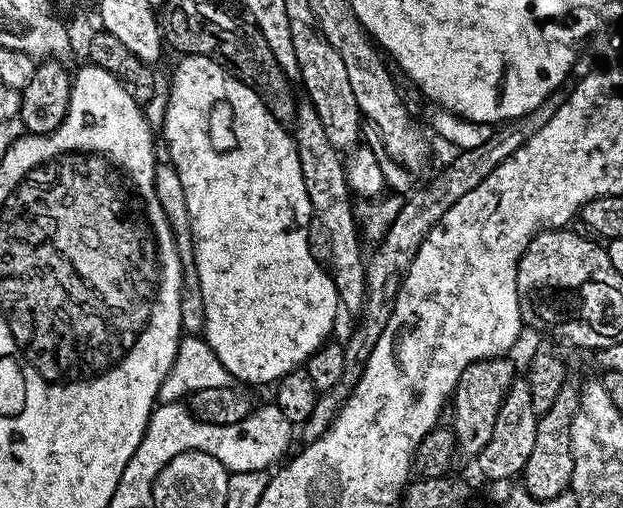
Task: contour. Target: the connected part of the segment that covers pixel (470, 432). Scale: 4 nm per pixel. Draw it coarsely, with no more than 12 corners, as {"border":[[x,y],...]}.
{"border":[[496,357],[466,367],[449,400],[460,460],[478,460],[517,378]]}

